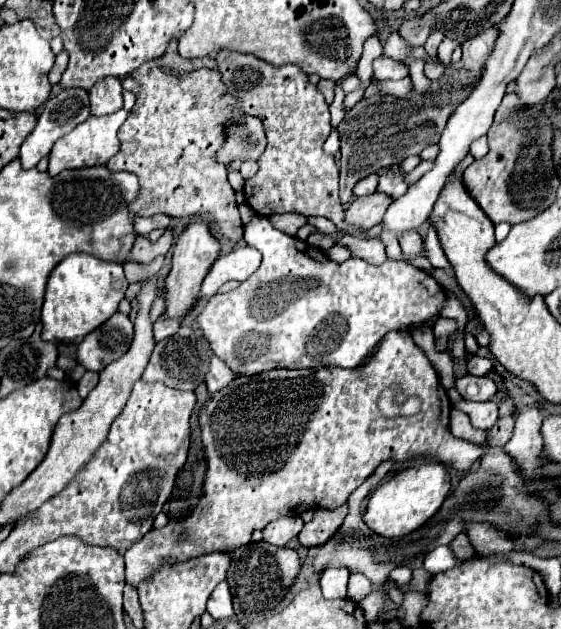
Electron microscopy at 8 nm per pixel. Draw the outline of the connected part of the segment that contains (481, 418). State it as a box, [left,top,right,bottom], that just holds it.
[454,399,498,431]

